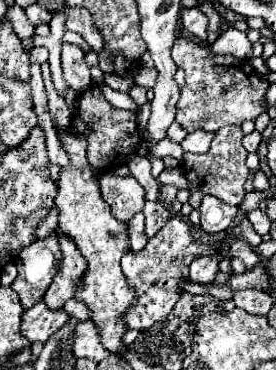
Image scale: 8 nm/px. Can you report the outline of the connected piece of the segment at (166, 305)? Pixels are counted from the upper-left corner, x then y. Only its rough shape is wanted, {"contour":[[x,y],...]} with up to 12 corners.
{"contour":[[180,216],[122,258],[136,294],[128,330],[146,330],[178,302],[188,266],[216,254]]}

